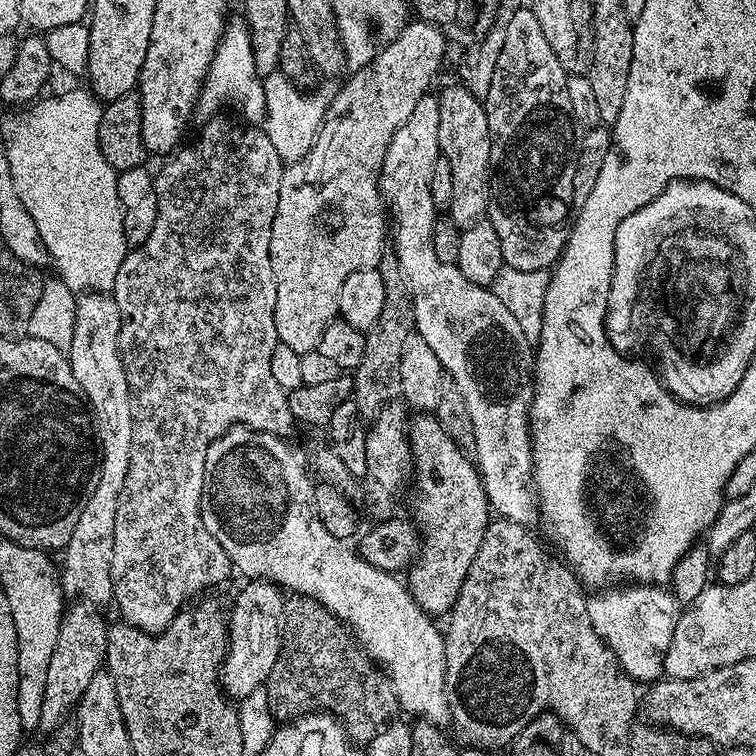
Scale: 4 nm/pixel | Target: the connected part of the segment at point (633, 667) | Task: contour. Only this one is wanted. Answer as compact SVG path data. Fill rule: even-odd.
M612 586L588 596L594 630L614 650L622 670L637 682L655 682L664 676L664 655L681 611L675 596L664 586Z

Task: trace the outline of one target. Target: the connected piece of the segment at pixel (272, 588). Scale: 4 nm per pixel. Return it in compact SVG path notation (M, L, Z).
M252 578L236 596L236 605L231 605L228 617L228 653L224 655L224 666L220 683L233 701L244 700L254 690L265 687L274 662L278 662L282 621L286 596L270 580Z

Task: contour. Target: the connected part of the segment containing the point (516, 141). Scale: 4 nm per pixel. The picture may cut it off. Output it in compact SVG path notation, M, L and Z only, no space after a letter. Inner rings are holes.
M531 7L519 8L506 22L506 42L502 42L502 54L498 54L490 90L482 98L490 126L492 163L492 197L486 219L498 230L505 265L514 270L551 269L568 240L570 217L574 212L574 170L580 149L578 125L567 89L568 78L569 73L565 72L562 62L558 62L550 42L546 42L546 34L542 34L542 26L538 18L534 18Z

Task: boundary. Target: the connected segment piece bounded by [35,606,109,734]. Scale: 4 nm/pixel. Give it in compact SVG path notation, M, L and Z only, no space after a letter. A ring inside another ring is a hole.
M80 606L84 608L69 607L60 620L58 630L58 646L54 646L54 655L50 657L50 666L46 670L46 690L42 690L42 702L35 713L36 720L44 732L56 734L61 731L64 719L75 711L76 703L86 694L86 686L90 686L90 678L98 674L105 667L108 655L108 630L109 625L99 616L97 609L92 606Z

